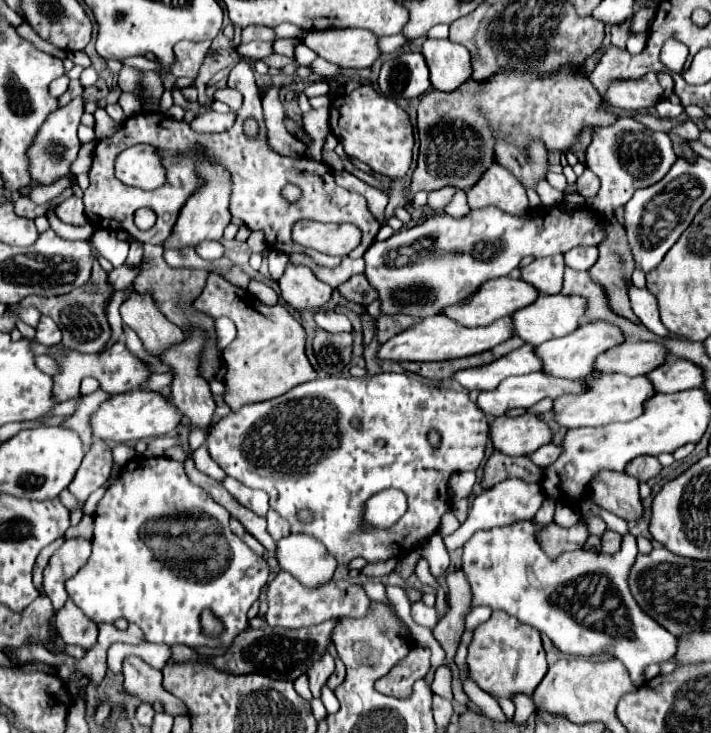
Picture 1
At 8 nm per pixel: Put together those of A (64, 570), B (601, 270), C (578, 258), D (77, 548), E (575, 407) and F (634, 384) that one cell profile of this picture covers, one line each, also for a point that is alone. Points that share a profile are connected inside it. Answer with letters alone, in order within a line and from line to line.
A D
B
C
E F

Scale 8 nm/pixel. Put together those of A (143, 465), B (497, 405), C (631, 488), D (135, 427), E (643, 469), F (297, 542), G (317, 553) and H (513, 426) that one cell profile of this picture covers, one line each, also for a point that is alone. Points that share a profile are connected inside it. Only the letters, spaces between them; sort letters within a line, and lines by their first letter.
A
B
C
D
E
F G
H

